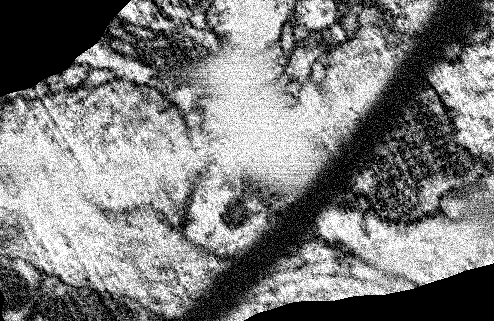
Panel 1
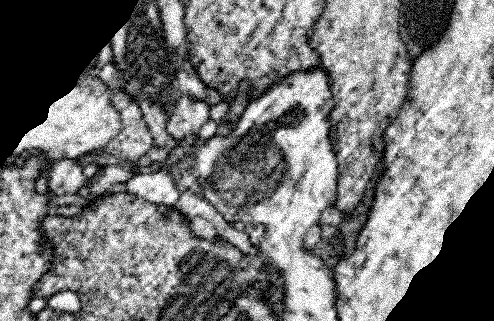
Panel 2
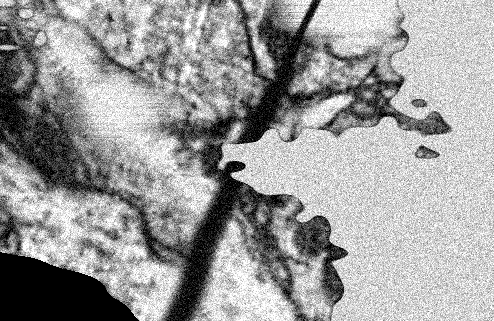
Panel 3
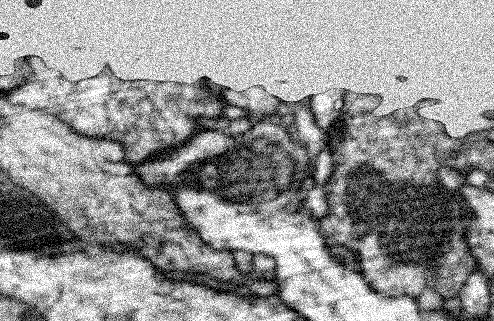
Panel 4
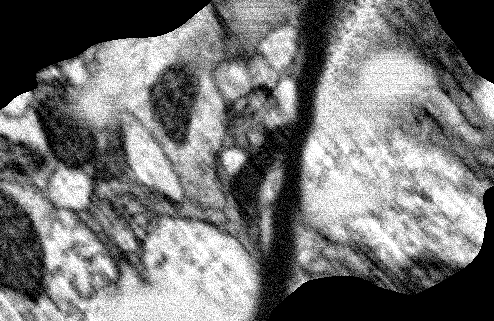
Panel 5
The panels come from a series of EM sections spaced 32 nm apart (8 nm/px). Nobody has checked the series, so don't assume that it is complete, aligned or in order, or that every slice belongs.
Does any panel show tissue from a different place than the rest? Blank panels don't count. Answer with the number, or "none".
5

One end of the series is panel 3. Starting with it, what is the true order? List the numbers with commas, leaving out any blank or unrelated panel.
3, 4, 2, 1

